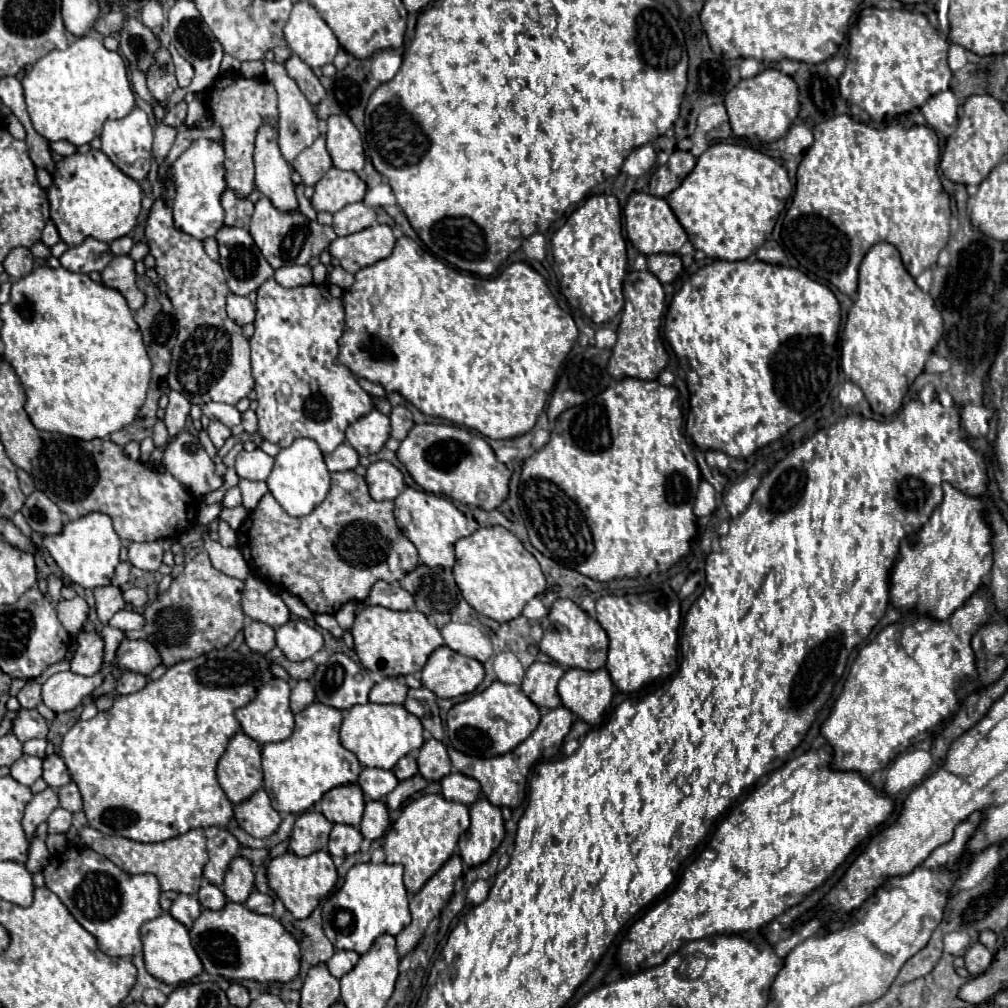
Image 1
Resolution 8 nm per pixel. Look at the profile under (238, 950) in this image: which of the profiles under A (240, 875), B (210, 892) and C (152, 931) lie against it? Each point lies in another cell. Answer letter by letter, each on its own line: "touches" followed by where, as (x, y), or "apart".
A: touches (235, 902)
B: touches (215, 910)
C: touches (195, 949)

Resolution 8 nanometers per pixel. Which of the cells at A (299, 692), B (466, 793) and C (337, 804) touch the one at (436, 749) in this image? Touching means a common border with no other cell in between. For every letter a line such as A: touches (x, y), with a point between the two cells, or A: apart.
A: apart
B: touches (444, 776)
C: apart

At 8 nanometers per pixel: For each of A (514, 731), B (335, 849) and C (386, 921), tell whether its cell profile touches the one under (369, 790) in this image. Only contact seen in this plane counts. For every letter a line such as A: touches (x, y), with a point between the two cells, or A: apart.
A: apart
B: apart
C: apart

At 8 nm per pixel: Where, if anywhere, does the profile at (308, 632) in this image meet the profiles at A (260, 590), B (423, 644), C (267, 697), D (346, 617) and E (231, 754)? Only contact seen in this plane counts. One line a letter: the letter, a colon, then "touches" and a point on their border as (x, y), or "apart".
A: touches (283, 623)
B: apart
C: apart
D: apart
E: apart

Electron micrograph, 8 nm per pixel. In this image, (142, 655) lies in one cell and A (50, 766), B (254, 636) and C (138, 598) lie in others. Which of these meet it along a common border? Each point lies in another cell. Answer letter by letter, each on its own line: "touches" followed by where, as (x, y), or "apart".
A: apart
B: apart
C: apart

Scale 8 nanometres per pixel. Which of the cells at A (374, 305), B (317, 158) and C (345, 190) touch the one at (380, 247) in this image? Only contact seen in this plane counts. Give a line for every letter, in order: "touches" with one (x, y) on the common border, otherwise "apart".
A: touches (379, 259)
B: apart
C: apart

